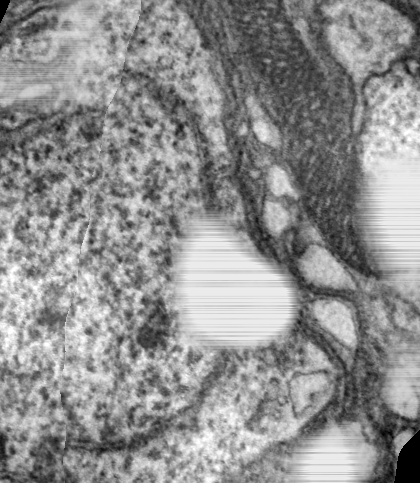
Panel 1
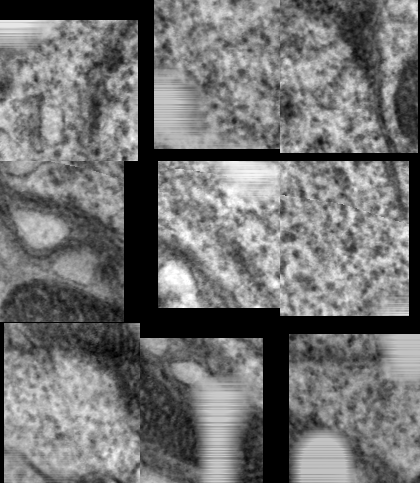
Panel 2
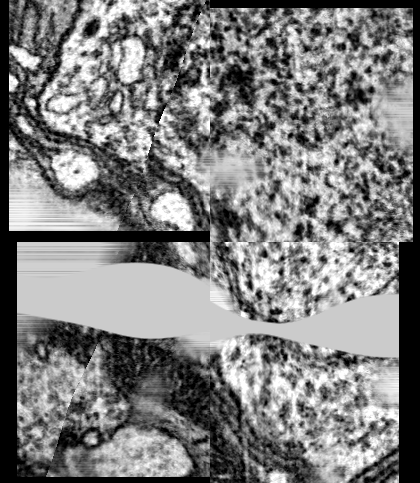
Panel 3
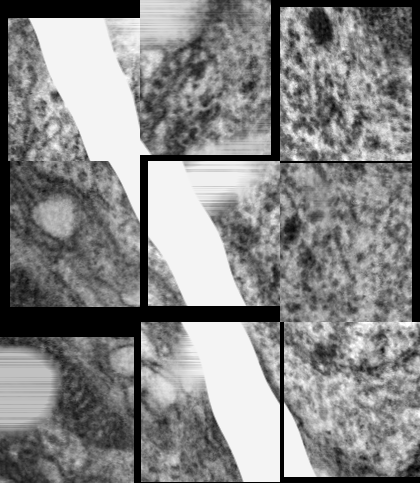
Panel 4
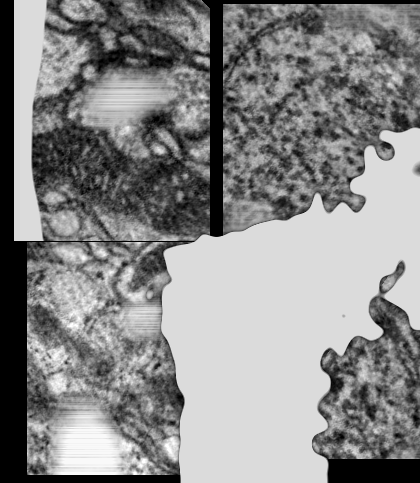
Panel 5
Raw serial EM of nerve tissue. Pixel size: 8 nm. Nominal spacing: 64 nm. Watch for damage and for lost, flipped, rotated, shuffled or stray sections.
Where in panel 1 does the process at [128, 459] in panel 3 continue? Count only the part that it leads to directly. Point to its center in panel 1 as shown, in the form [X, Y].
[363, 32]

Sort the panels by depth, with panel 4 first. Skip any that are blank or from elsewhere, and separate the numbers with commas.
4, 5, 3, 2, 1

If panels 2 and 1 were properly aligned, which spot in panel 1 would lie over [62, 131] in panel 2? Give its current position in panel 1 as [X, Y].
[244, 386]

